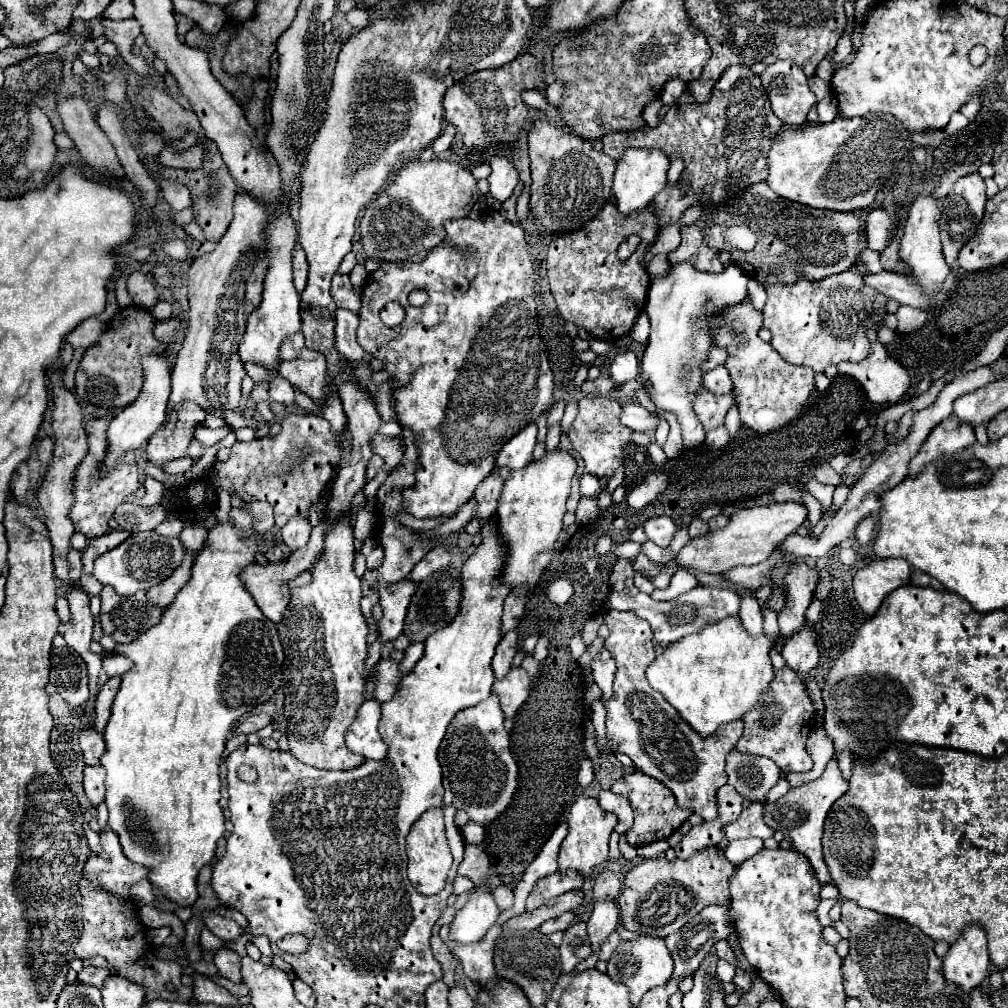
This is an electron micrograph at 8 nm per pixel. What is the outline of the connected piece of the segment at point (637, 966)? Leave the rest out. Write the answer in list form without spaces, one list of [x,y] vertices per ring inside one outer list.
[[[638,936],[632,942],[620,942],[614,950],[612,958],[608,960],[608,976],[614,982],[622,982],[630,990],[630,1002],[632,1006],[638,1006],[642,996],[656,988],[666,984],[666,980],[672,976],[672,958],[664,944],[664,938],[652,938],[652,936]]]

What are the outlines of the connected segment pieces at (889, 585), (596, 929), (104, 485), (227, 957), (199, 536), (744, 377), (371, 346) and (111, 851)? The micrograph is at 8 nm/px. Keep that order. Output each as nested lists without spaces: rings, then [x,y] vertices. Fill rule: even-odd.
[[[888,558],[888,560],[870,562],[868,566],[856,572],[852,582],[858,606],[868,616],[874,616],[882,600],[890,592],[910,584],[910,576],[912,576],[912,566],[904,558]]]
[[[598,900],[594,904],[592,916],[588,920],[588,936],[592,944],[592,954],[598,954],[600,946],[606,942],[610,932],[618,926],[618,908],[612,900]]]
[[[112,414],[104,416],[104,418],[98,418],[98,420],[92,420],[92,422],[86,424],[88,454],[82,460],[82,464],[78,466],[76,500],[74,500],[74,506],[70,510],[70,518],[72,518],[74,526],[76,526],[76,532],[82,532],[84,536],[94,536],[94,538],[100,536],[100,534],[110,532],[108,524],[110,524],[110,520],[114,516],[114,510],[118,508],[118,504],[122,504],[140,486],[138,464],[136,464],[134,454],[126,454],[124,460],[118,462],[116,470],[110,472],[108,476],[104,476],[104,478],[98,476],[98,466],[100,466],[100,460],[104,458],[104,452],[106,452],[106,428],[108,428],[110,418],[112,418]]]
[[[220,948],[214,954],[214,964],[218,968],[218,974],[222,978],[228,978],[232,982],[240,982],[242,974],[240,974],[240,956],[230,950],[230,948]]]
[[[186,524],[180,534],[180,540],[186,550],[198,550],[204,542],[204,528],[200,524]]]
[[[744,302],[744,306],[740,304],[724,310],[722,316],[714,318],[712,326],[716,346],[728,352],[724,366],[728,368],[734,382],[732,392],[744,426],[766,434],[802,416],[802,412],[810,406],[810,398],[816,390],[816,372],[812,368],[786,362],[768,342],[762,342],[758,338],[756,332],[762,328],[762,314],[756,312],[750,302]]]
[[[494,210],[478,216],[476,220],[448,220],[444,222],[444,228],[446,238],[452,240],[454,246],[476,248],[476,260],[462,260],[460,254],[456,256],[454,246],[442,244],[432,250],[436,256],[430,260],[424,258],[416,264],[382,262],[378,270],[368,276],[362,288],[364,308],[358,314],[360,324],[356,330],[358,344],[374,358],[380,358],[384,362],[384,370],[394,374],[394,378],[400,382],[400,390],[396,384],[396,420],[414,430],[420,454],[416,484],[402,492],[406,512],[414,518],[454,514],[472,498],[476,486],[490,474],[500,448],[524,426],[528,426],[528,422],[536,422],[538,416],[546,414],[554,404],[554,376],[550,362],[542,352],[536,322],[538,274],[534,270],[534,258],[528,252],[522,226],[506,220],[498,210]],[[416,288],[430,292],[430,300],[420,308],[410,306],[406,300],[408,292]],[[392,300],[404,306],[406,318],[402,324],[388,328],[380,322],[378,312]]]
[[[106,828],[106,832],[100,834],[100,840],[104,850],[98,856],[88,858],[84,866],[84,874],[90,876],[90,880],[96,886],[100,886],[100,878],[102,878],[106,890],[114,890],[120,896],[128,898],[130,886],[148,878],[148,870],[144,866],[136,866],[124,856],[118,836],[110,828]]]

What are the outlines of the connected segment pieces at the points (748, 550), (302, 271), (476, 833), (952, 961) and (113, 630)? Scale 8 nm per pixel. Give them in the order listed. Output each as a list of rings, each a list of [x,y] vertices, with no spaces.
[[[772,502],[772,504],[756,506],[756,508],[742,508],[730,516],[730,524],[726,528],[710,532],[702,538],[690,540],[680,550],[678,558],[682,566],[692,566],[708,574],[722,574],[728,568],[734,568],[738,564],[746,564],[746,566],[760,564],[804,520],[806,520],[806,508],[794,502]]]
[[[302,250],[294,252],[292,272],[294,272],[294,286],[298,292],[302,292],[306,286],[306,280],[308,280],[308,262],[306,262],[306,254]]]
[[[464,824],[462,838],[466,844],[482,844],[486,838],[486,830],[480,824]]]
[[[968,926],[950,946],[944,958],[944,978],[960,990],[972,992],[988,976],[986,934],[980,926]]]
[[[110,586],[102,588],[100,602],[102,630],[118,644],[136,640],[150,626],[154,626],[164,612],[164,608],[156,608],[148,602],[146,592],[136,592],[134,596],[118,596]]]

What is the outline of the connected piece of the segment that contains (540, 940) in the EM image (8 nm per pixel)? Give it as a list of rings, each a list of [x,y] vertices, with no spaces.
[[[538,930],[506,932],[504,936],[500,936],[494,948],[494,964],[496,974],[516,984],[526,994],[530,1006],[544,1006],[562,974],[558,948],[550,942],[548,936],[540,934]]]

